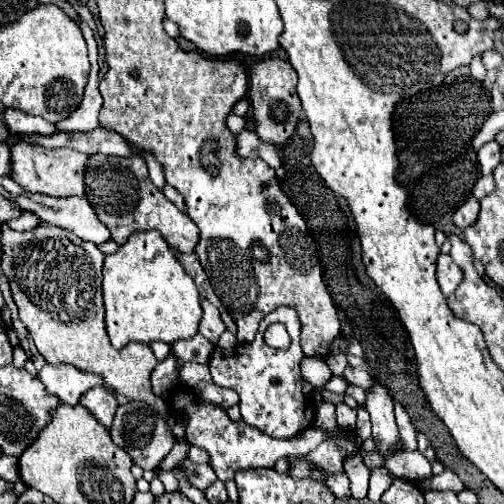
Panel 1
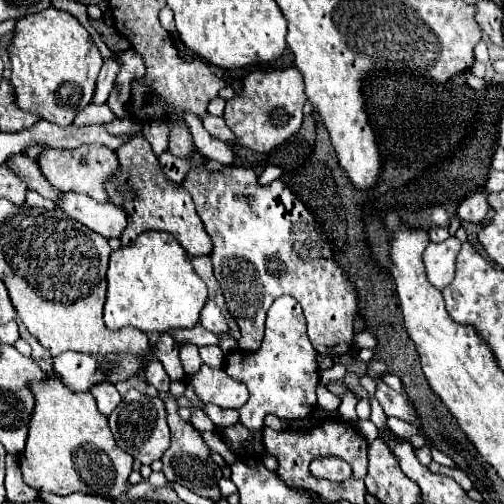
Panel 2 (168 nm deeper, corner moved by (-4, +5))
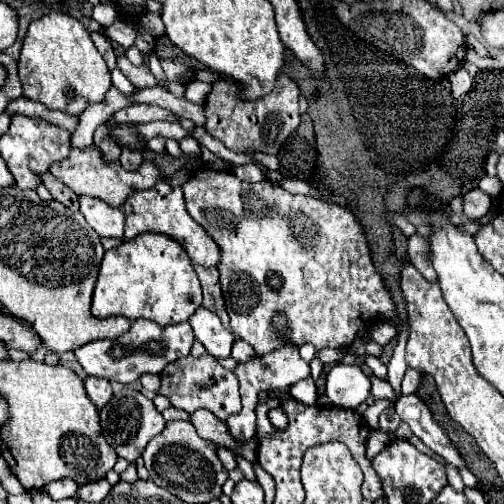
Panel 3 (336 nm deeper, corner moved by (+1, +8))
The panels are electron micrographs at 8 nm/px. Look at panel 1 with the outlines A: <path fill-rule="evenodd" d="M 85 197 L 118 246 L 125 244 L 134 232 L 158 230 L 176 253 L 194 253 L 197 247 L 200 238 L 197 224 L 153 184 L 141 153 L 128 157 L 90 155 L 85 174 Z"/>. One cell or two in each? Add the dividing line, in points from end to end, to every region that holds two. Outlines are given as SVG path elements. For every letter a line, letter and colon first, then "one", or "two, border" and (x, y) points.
A: one

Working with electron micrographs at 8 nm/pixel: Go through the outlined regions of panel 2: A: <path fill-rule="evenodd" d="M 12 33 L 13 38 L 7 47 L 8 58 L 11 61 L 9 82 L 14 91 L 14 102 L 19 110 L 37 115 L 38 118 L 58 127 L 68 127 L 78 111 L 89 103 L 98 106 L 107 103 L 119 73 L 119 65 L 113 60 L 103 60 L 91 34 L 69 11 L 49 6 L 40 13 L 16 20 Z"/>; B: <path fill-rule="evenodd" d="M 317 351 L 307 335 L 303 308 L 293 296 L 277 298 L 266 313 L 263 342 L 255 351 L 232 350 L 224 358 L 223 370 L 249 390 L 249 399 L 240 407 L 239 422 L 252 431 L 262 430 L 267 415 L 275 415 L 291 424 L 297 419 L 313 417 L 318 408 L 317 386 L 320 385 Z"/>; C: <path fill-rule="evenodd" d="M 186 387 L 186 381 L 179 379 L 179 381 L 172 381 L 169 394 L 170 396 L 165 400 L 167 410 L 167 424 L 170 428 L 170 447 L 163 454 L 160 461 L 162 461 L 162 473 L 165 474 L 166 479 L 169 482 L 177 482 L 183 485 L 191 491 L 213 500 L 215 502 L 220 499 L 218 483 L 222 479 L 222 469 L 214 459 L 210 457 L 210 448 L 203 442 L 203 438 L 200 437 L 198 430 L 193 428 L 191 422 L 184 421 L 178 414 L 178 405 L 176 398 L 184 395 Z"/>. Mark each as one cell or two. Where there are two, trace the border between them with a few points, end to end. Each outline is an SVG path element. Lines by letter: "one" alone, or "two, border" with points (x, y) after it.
A: two, border (104, 60), (96, 76), (91, 102)
B: one
C: one

